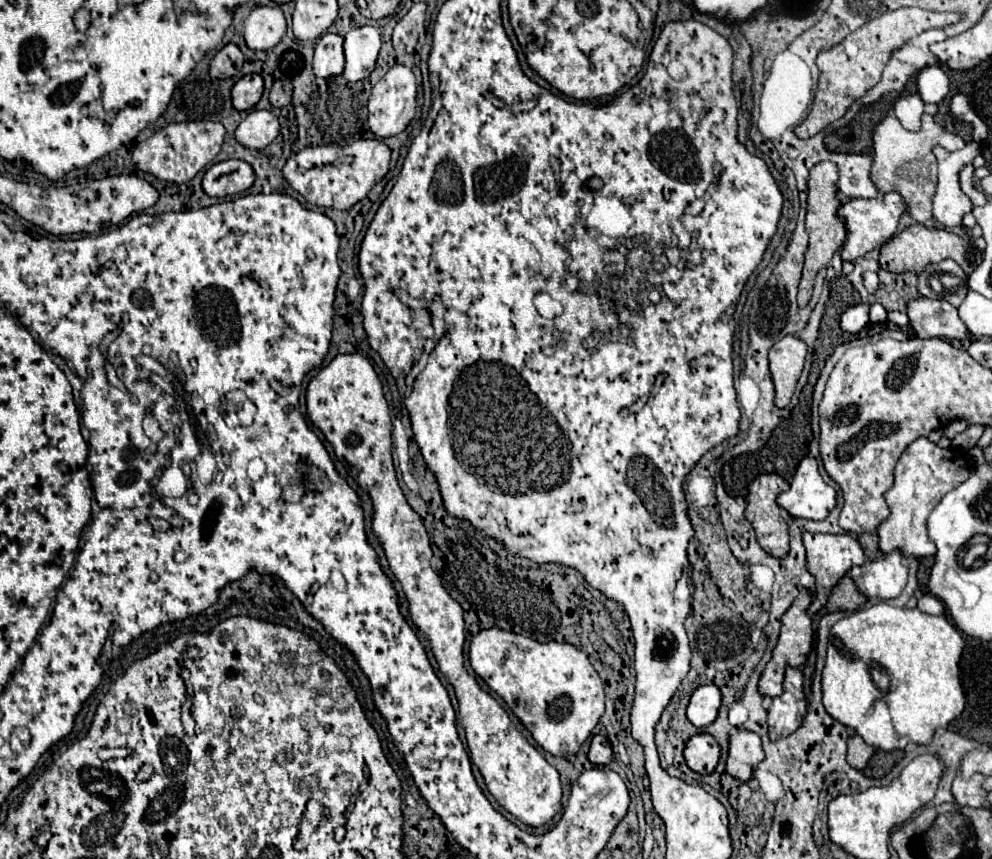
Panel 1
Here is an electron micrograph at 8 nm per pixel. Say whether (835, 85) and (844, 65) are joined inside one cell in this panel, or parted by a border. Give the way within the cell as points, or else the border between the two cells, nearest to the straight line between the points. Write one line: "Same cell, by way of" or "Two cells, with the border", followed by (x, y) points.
Same cell, by way of (843, 75)

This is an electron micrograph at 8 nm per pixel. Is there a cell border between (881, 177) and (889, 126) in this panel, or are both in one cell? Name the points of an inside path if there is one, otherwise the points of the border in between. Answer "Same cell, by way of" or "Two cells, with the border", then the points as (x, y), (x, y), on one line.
Same cell, by way of (885, 152)

